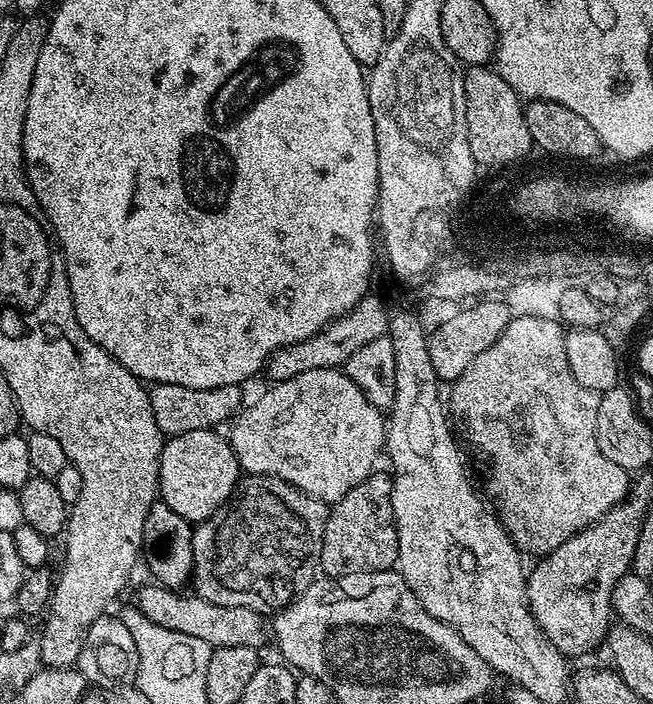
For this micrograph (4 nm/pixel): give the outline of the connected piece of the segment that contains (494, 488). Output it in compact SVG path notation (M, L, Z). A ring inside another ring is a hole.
M511 317L498 342L490 350L482 350L451 385L451 415L464 423L469 442L488 459L488 488L496 499L495 507L516 547L525 553L533 552L536 558L547 556L562 542L600 520L615 504L623 502L630 487L627 470L614 466L598 450L596 423L600 396L586 390L570 374L564 333L556 320Z

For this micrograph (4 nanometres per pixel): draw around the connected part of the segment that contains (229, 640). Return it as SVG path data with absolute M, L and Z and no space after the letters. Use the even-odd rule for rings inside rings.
M148 582L148 585L140 592L140 610L144 614L143 619L151 624L157 624L159 628L169 628L172 632L181 632L190 638L202 638L202 642L206 642L213 649L222 647L250 647L256 650L260 648L260 639L264 636L264 628L266 632L266 620L261 613L254 610L246 610L245 608L227 608L226 606L203 600L197 594L190 594L190 596L180 595L184 594Z

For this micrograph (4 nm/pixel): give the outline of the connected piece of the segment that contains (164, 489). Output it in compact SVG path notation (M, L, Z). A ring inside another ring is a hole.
M211 428L190 430L177 436L165 439L164 448L160 452L160 474L158 477L158 496L163 504L170 506L174 514L178 514L189 522L207 520L228 501L236 488L236 481L241 479L242 469L234 454L231 443L219 436L219 431Z

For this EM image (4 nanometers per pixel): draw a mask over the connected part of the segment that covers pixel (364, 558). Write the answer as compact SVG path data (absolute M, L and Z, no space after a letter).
M373 471L331 505L320 539L318 568L325 577L387 572L398 561L398 530L392 505L392 476Z

